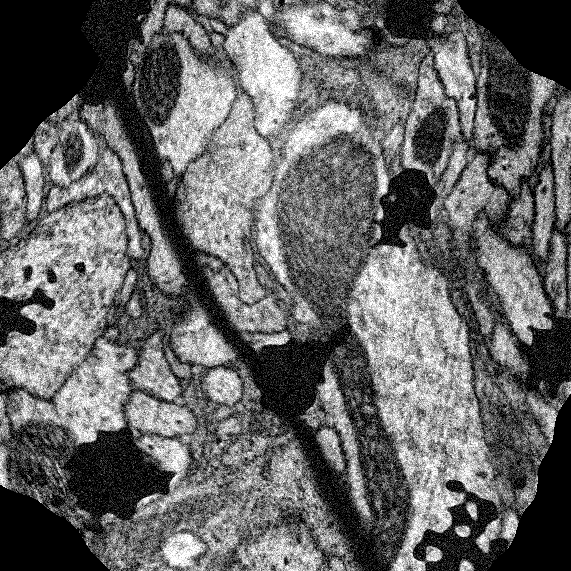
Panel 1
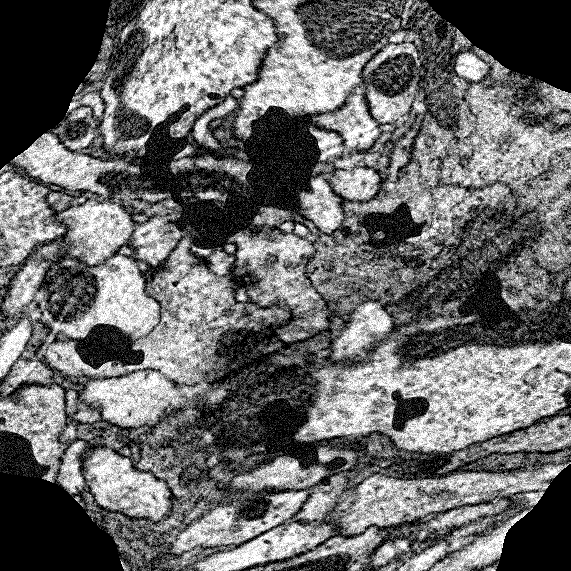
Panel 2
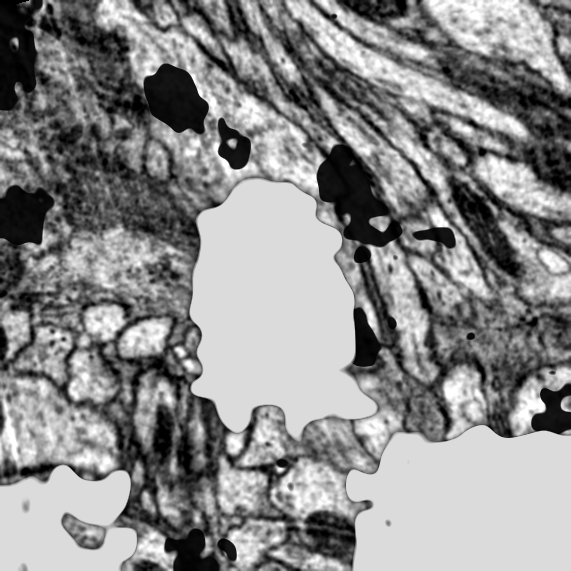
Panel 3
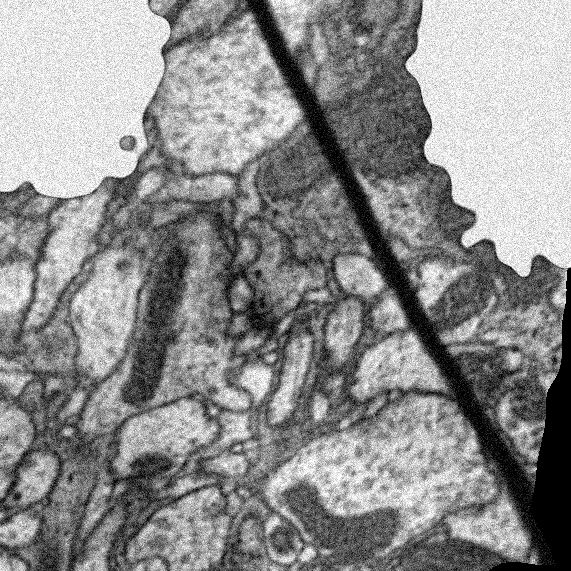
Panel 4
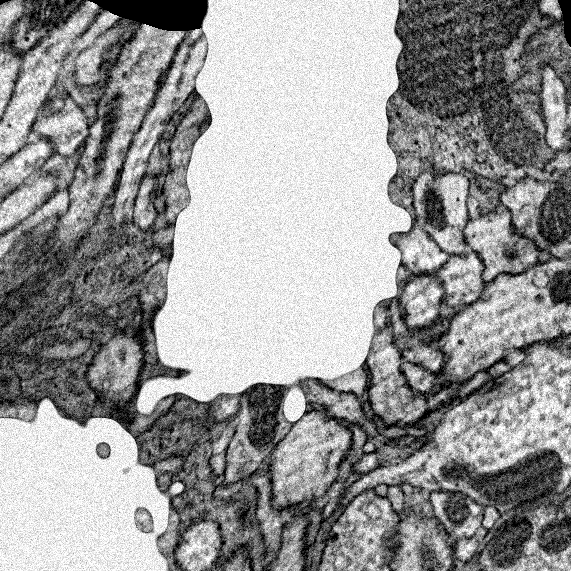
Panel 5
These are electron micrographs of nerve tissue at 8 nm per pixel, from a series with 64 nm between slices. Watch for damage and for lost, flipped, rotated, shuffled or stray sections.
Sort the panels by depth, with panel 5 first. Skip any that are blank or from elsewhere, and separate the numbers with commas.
5, 4, 3, 2, 1

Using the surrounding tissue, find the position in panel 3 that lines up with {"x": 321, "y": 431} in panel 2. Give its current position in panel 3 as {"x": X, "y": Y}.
{"x": 359, "y": 273}

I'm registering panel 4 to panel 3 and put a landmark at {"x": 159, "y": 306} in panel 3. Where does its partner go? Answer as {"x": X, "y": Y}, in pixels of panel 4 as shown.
{"x": 348, "y": 248}

